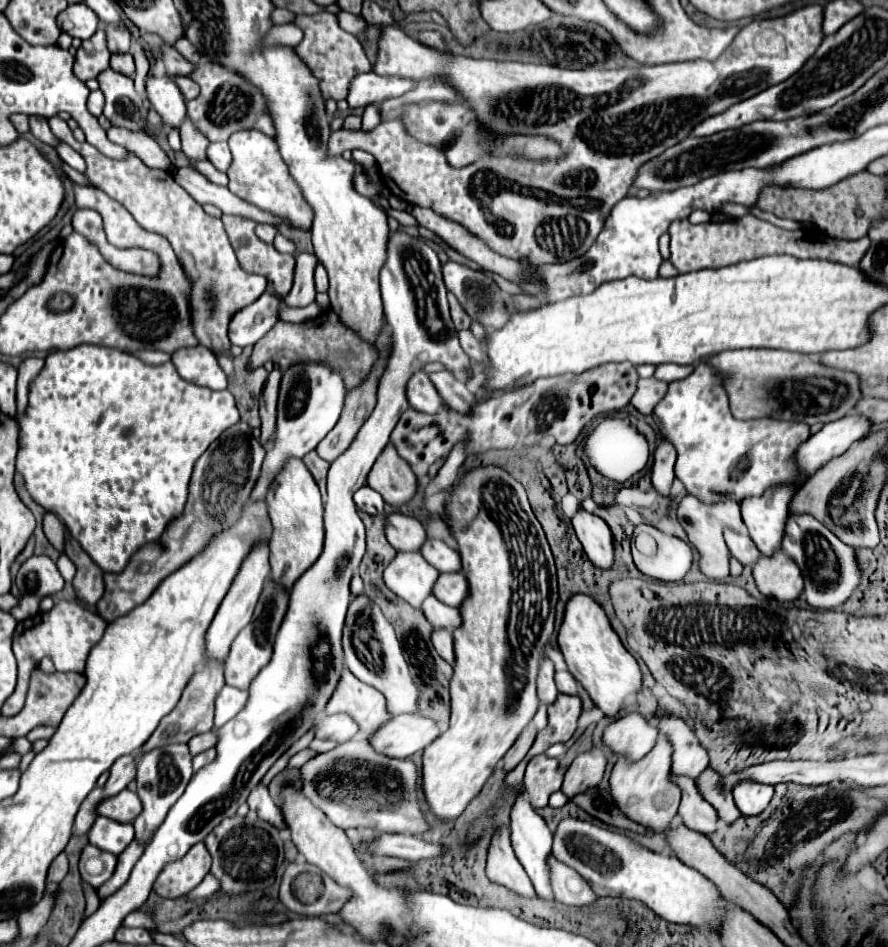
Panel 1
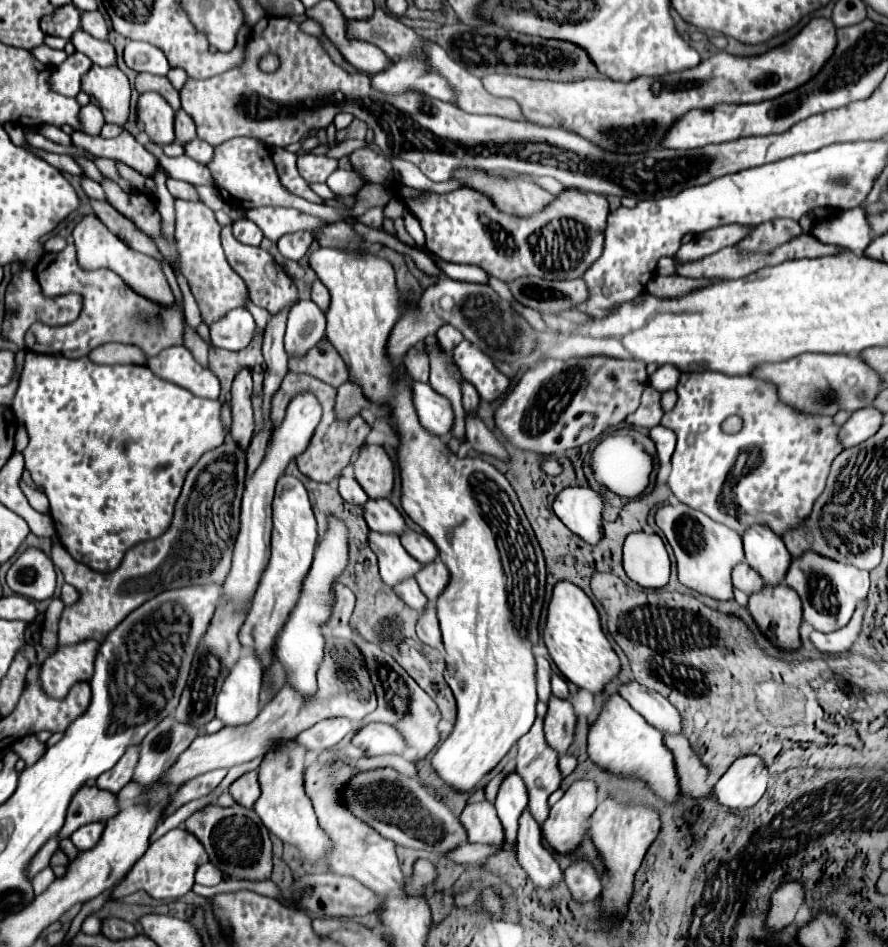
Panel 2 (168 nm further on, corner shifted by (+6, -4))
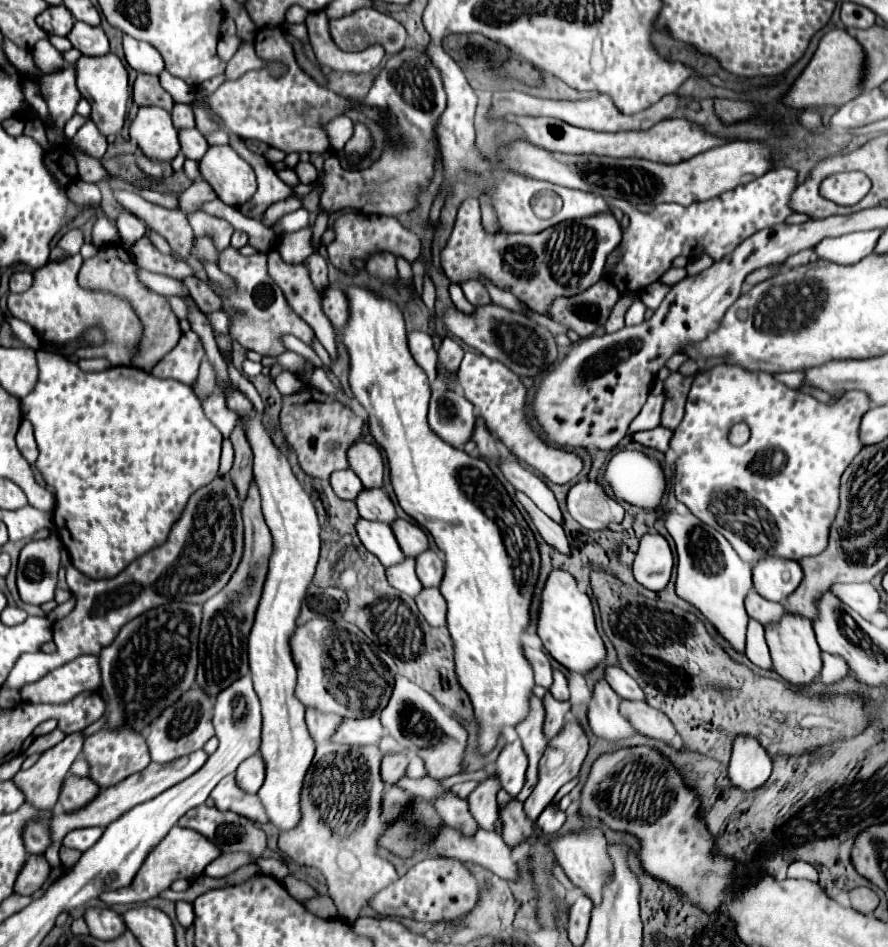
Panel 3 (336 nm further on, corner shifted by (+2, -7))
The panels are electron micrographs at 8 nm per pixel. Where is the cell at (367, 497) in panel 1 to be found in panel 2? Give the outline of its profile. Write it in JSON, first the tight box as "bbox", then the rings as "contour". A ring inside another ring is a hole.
{"bbox":[339,473,369,505],"contour":[[[345,473],[339,477],[339,495],[347,503],[355,503],[355,505],[365,505],[365,501],[369,499],[351,473]]]}

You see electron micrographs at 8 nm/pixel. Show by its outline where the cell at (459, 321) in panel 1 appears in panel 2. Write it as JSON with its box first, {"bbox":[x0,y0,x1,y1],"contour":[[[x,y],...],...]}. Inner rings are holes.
{"bbox":[437,325,463,353],"contour":[[[443,325],[443,327],[437,331],[437,339],[439,339],[439,343],[441,343],[441,349],[445,349],[447,353],[451,353],[451,351],[455,349],[455,345],[463,341],[463,335],[461,335],[455,327]]]}

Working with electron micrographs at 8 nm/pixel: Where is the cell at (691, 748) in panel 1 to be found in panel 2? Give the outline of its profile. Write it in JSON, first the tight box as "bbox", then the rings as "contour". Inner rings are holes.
{"bbox":[619,681,681,735],"contour":[[[631,681],[631,683],[625,683],[619,687],[619,695],[635,711],[639,711],[647,723],[651,723],[661,733],[665,733],[665,735],[681,733],[681,717],[677,713],[677,709],[673,709],[673,705],[659,693],[649,691],[647,687],[639,685],[637,681]]]}

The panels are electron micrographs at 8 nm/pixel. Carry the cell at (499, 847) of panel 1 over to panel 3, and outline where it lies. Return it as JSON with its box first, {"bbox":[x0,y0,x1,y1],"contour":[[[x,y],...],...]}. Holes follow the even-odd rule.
{"bbox":[469,774,501,832],"contour":[[[493,774],[489,780],[479,782],[479,786],[471,792],[469,800],[469,812],[475,818],[475,822],[479,824],[479,828],[495,832],[495,824],[497,824],[497,814],[499,814],[499,806],[497,806],[497,790],[501,788],[497,776]]]}

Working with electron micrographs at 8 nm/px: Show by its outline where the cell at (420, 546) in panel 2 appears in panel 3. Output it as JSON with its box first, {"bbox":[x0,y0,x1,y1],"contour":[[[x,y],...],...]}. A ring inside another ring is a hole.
{"bbox":[391,518,429,558],"contour":[[[397,518],[391,528],[393,528],[397,542],[399,542],[405,556],[417,558],[421,552],[425,552],[429,548],[429,538],[417,524],[411,524],[407,520]]]}

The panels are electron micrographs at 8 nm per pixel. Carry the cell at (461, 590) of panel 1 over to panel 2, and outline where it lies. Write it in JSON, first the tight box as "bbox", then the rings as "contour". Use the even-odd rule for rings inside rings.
{"bbox":[415,559,449,603],"contour":[[[435,559],[433,563],[423,565],[419,569],[419,573],[415,575],[415,579],[417,579],[421,591],[427,595],[427,599],[431,603],[435,603],[449,581],[449,573],[447,573],[447,567],[439,559]]]}

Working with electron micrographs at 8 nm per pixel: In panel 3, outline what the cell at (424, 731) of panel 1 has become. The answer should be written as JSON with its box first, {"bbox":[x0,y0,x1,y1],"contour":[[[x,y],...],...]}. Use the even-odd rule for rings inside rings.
{"bbox":[333,718,385,744],"contour":[[[361,718],[361,720],[345,720],[337,734],[333,736],[333,742],[339,744],[379,744],[379,740],[385,736],[383,726],[379,718]]]}

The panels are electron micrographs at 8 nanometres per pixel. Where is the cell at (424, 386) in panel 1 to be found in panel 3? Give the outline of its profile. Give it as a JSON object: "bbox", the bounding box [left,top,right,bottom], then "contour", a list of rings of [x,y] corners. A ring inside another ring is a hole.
{"bbox":[429,388,475,448],"contour":[[[433,388],[429,402],[429,426],[441,440],[461,448],[467,440],[471,440],[475,408],[459,392]]]}

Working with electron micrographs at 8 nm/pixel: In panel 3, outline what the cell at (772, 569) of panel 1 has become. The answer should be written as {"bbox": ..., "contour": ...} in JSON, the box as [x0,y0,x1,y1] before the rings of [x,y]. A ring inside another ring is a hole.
{"bbox":[765,610,821,686],"contour":[[[785,610],[779,622],[765,626],[765,640],[771,652],[771,660],[781,678],[795,686],[807,686],[821,672],[821,650],[815,642],[811,620],[801,614],[791,614]]]}

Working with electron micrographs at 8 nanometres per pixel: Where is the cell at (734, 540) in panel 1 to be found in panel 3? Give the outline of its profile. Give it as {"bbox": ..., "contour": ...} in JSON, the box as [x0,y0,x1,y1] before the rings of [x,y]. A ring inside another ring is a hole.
{"bbox":[745,590,783,624],"contour":[[[751,590],[749,596],[745,598],[745,608],[747,608],[747,614],[761,624],[777,622],[777,618],[783,614],[781,604],[775,604],[771,600],[763,600],[755,590]]]}

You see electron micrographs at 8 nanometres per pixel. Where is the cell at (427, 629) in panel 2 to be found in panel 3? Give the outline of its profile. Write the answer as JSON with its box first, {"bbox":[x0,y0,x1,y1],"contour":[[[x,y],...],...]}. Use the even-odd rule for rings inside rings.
{"bbox":[415,588,445,628],"contour":[[[425,588],[421,590],[421,594],[415,598],[419,612],[423,614],[423,618],[433,626],[433,628],[441,628],[445,626],[445,600],[439,592],[439,588]]]}

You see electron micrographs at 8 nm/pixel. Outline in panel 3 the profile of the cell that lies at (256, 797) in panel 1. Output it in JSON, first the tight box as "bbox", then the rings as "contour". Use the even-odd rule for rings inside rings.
{"bbox":[235,756,265,794],"contour":[[[251,756],[245,762],[241,762],[235,778],[237,778],[237,786],[241,790],[255,794],[261,788],[263,778],[265,778],[265,764],[263,764],[261,756]]]}

